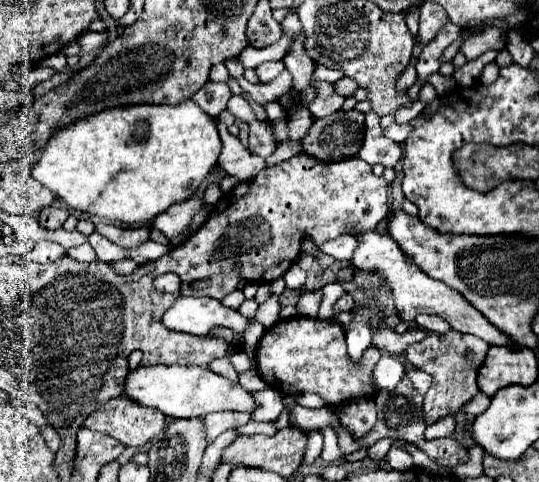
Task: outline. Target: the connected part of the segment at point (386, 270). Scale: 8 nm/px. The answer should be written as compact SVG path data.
M370 229L370 231L360 231L360 233L354 233L354 237L358 239L358 247L356 251L352 253L350 257L350 263L352 267L356 267L358 271L368 271L368 273L378 273L384 281L386 281L386 287L392 291L392 297L394 297L394 307L400 315L402 321L408 321L412 323L416 315L420 313L428 313L428 315L438 315L442 317L444 321L450 323L452 329L460 331L460 333L470 333L470 335L476 335L484 341L488 341L490 345L510 345L510 337L506 337L504 333L500 333L486 317L480 315L480 311L476 307L472 307L458 291L442 285L440 281L436 279L430 279L424 271L420 271L416 265L410 265L406 263L404 259L404 253L400 251L400 247L396 245L396 241L390 237L390 235L384 235L384 233L378 233L376 229Z

